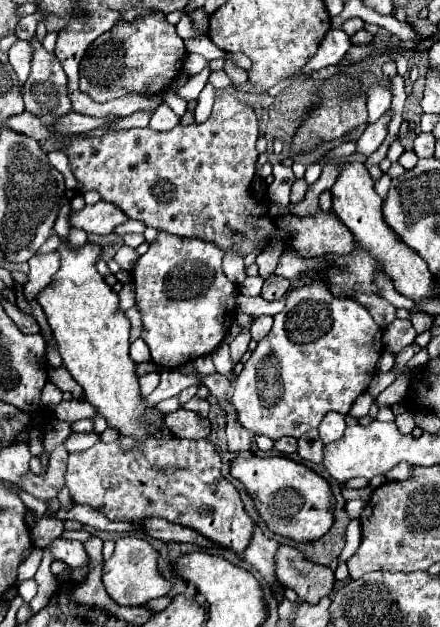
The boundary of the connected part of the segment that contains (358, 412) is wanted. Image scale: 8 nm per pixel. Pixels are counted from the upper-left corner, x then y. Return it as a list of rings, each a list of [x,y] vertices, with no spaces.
[[[368,392],[361,394],[353,403],[349,414],[357,419],[368,415],[373,401],[374,398]]]

